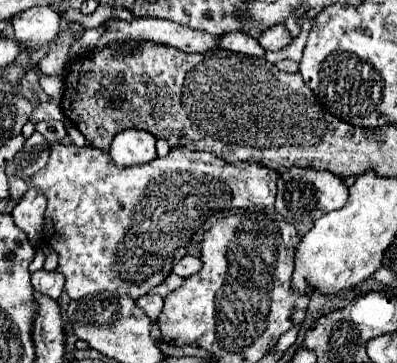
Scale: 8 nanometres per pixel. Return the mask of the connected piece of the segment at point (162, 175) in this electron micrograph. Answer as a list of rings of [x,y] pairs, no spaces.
[[[56,144],[50,150],[50,160],[48,164],[38,170],[30,182],[42,190],[42,194],[46,194],[48,198],[48,208],[46,208],[46,222],[44,222],[44,234],[46,234],[46,242],[60,254],[60,264],[58,264],[58,272],[66,276],[66,292],[72,300],[78,300],[86,294],[94,294],[100,290],[112,290],[114,294],[128,294],[130,298],[140,298],[144,294],[148,294],[150,288],[158,286],[160,282],[166,280],[166,276],[170,274],[172,266],[178,264],[184,256],[186,256],[186,246],[190,242],[190,238],[194,236],[194,232],[204,224],[204,220],[208,220],[210,216],[216,216],[220,210],[230,210],[230,208],[254,208],[254,206],[274,206],[274,196],[276,196],[276,182],[278,182],[280,174],[268,166],[256,164],[256,162],[234,162],[228,164],[222,158],[210,154],[210,152],[192,152],[188,148],[172,148],[168,156],[164,158],[154,158],[152,162],[140,164],[140,166],[118,166],[108,152],[102,152],[100,148],[88,144],[84,148],[78,148],[74,144],[64,146],[64,144]]]

